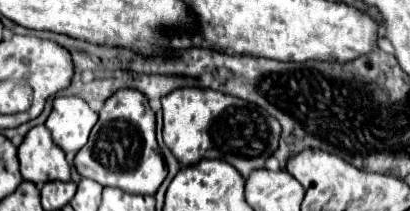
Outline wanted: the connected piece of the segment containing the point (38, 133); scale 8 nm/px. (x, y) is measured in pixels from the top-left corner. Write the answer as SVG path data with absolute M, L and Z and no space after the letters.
M45 125L33 127L23 143L17 149L17 157L21 163L21 175L25 181L41 187L47 181L67 181L69 179L69 163L65 153L53 143L51 133Z

